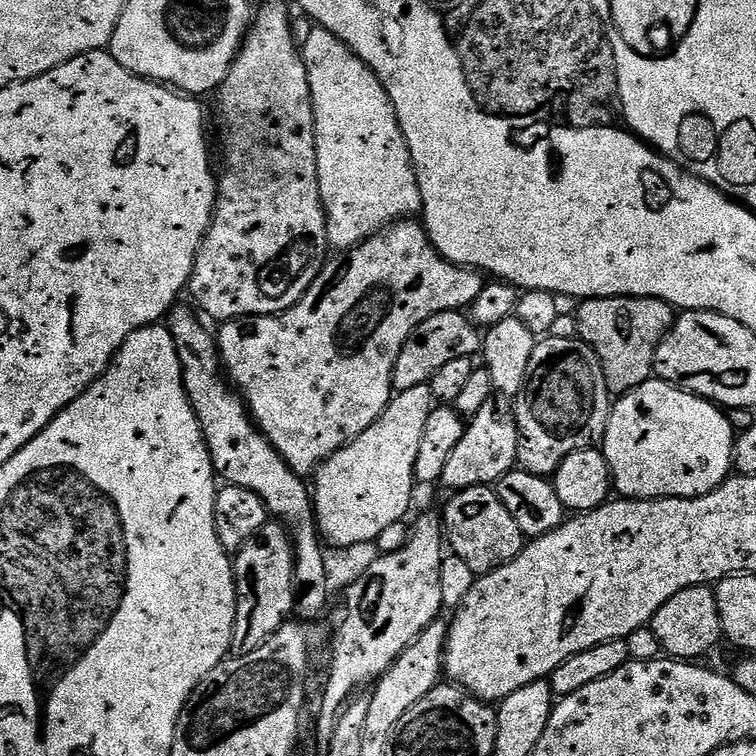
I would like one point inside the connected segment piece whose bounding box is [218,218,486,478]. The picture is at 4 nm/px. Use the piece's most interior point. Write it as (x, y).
(313, 377)

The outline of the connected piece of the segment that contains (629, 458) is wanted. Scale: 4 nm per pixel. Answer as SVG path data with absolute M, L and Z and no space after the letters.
M653 378L647 380L642 386L638 386L632 392L627 392L622 397L619 397L612 405L612 413L608 419L608 425L604 431L604 439L602 441L602 451L608 470L610 473L611 483L614 485L621 497L630 500L667 500L669 496L705 496L714 491L720 484L728 479L733 471L732 455L736 449L737 429L732 429L732 424L727 420L725 409L717 406L713 401L705 400L702 396L695 396L693 392L685 392L684 389L676 387L674 384L667 384L664 380Z

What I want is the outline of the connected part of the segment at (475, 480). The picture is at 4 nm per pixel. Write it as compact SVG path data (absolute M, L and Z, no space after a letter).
M491 403L482 406L465 427L463 440L454 446L450 458L446 458L446 466L440 475L440 484L452 492L460 492L464 488L473 488L479 484L495 485L496 481L517 467L519 441L520 434L515 417L509 411L502 412Z

